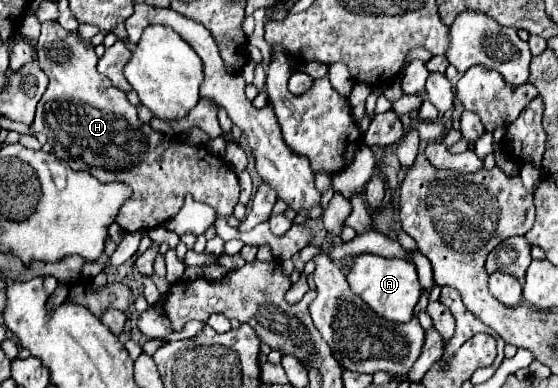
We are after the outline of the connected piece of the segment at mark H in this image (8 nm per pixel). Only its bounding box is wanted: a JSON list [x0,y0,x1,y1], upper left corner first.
[32,22,312,260]

